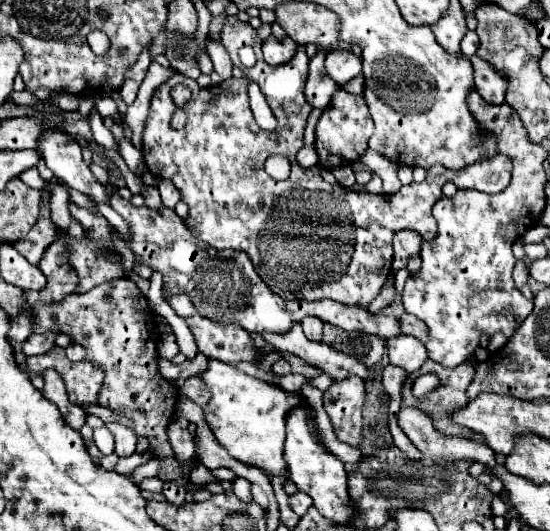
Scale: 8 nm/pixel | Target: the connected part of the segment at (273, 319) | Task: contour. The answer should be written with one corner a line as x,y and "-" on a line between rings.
117,189
111,195
111,207
127,221
129,241
127,247
135,255
135,263
147,265
163,275
163,297
187,293
201,317
207,317
219,325
239,325
249,333
287,333
295,321
303,317
319,317
325,323
341,327
345,331
373,333
381,337
397,337
399,323
395,317
383,313
369,313
357,305
339,305
337,301
287,301
277,293
271,293
263,279
255,273
251,259
243,251
235,249
211,249
203,241
195,239
181,217
169,207
161,205
161,211
146,205
133,207
127,199
119,197

